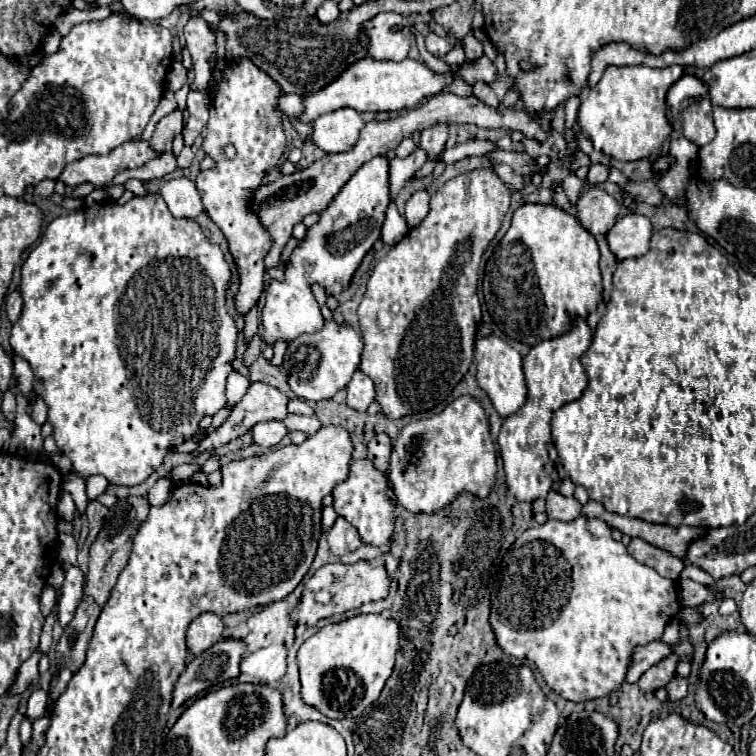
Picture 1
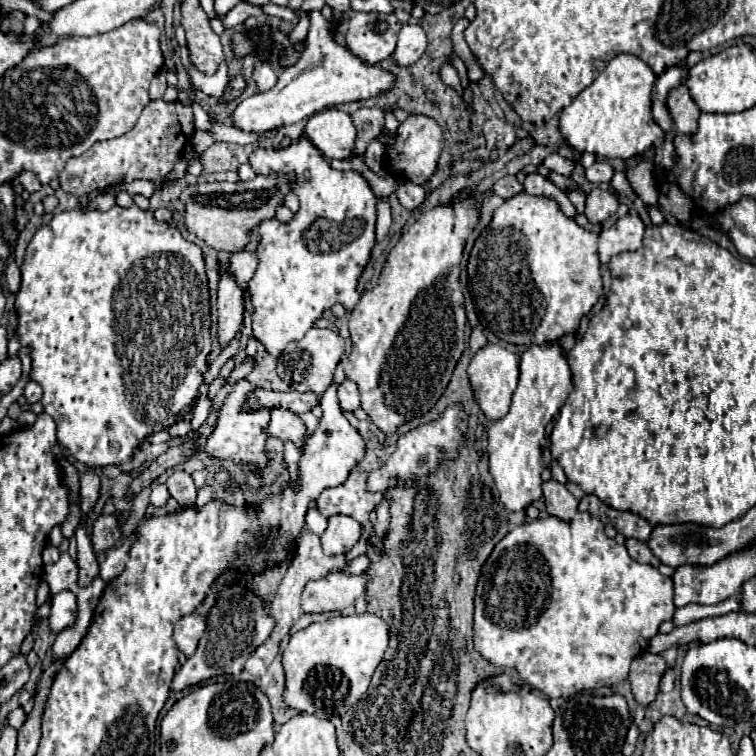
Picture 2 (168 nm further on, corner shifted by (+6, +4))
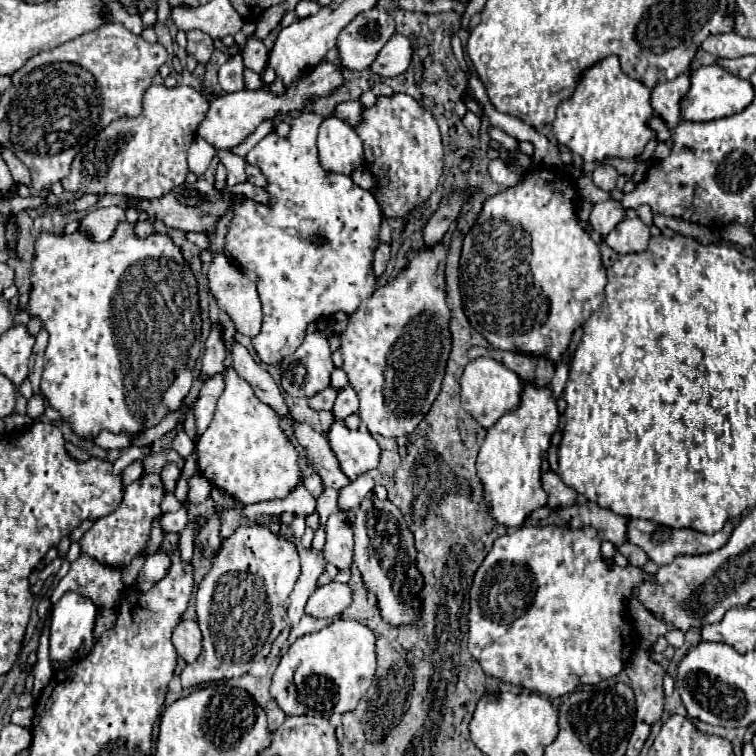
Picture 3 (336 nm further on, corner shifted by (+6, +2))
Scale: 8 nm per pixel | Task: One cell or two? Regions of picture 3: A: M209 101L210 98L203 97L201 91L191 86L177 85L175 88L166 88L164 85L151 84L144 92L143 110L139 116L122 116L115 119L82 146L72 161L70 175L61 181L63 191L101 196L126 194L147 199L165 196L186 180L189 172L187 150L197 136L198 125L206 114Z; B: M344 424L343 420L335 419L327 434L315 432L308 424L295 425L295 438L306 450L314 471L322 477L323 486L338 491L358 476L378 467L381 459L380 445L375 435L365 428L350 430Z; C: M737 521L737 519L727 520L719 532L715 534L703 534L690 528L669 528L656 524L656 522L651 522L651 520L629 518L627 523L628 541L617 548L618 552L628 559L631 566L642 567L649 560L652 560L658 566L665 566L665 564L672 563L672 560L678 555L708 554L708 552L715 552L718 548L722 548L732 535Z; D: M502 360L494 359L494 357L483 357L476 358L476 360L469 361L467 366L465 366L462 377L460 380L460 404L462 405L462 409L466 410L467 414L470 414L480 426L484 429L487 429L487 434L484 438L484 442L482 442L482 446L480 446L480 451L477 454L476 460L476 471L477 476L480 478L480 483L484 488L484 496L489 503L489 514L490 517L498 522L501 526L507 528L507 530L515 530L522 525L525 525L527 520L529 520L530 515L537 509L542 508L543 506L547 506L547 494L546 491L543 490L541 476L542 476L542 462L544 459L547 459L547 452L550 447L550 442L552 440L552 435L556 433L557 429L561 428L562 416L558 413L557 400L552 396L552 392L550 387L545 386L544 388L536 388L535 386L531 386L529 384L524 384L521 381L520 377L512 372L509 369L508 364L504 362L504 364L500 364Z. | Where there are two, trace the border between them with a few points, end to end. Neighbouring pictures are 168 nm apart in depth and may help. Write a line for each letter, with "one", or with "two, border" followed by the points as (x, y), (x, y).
A: one
B: two, border (326, 434), (327, 442), (337, 458), (341, 471), (350, 481)
C: two, border (628, 541), (637, 545), (649, 559)
D: two, border (524, 384), (519, 404), (513, 410), (504, 413), (487, 429)

